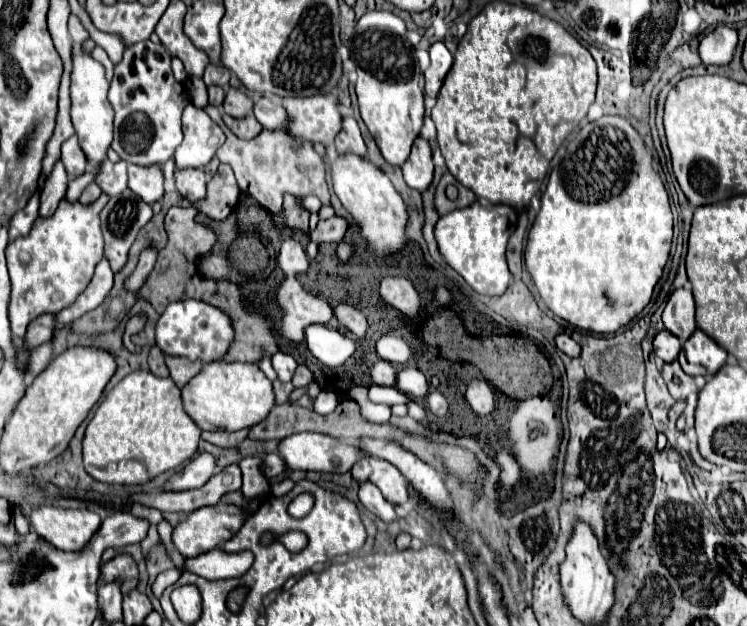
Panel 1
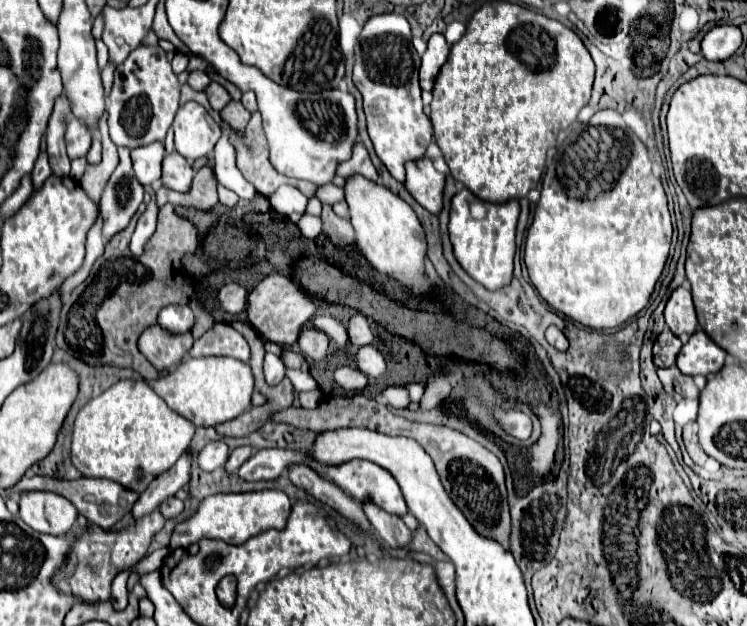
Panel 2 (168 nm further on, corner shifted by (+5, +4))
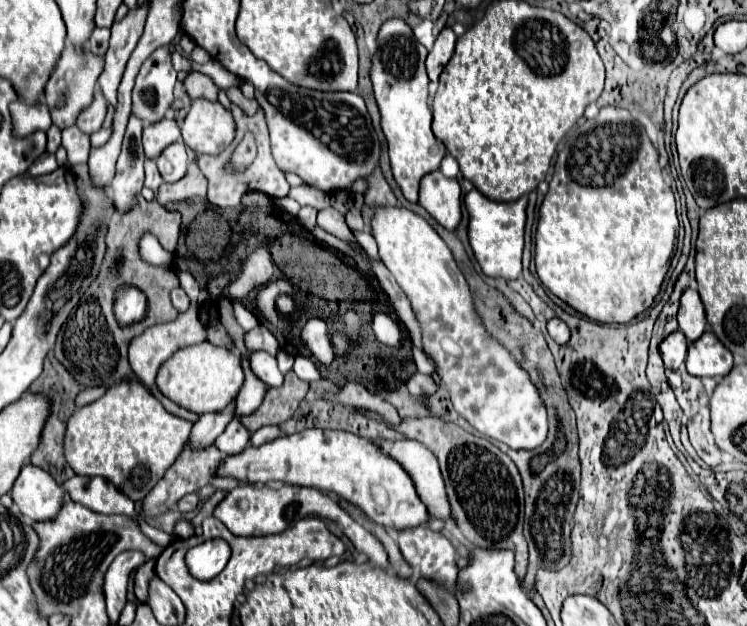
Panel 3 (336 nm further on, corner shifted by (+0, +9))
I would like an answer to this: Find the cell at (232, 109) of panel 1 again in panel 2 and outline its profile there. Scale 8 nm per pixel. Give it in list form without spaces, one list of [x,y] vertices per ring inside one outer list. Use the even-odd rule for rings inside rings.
[[[212,82],[204,92],[206,92],[208,100],[210,100],[210,106],[212,106],[216,112],[220,112],[220,110],[232,100],[230,94],[228,94],[228,90],[226,90],[224,86],[220,86],[218,82]]]

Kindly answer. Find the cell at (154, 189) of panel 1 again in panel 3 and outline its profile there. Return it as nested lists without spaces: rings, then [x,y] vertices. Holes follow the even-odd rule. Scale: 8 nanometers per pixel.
[[[163,117],[157,123],[151,123],[143,129],[143,147],[145,147],[145,155],[151,159],[157,159],[157,155],[171,145],[173,141],[181,139],[181,127],[175,119]]]

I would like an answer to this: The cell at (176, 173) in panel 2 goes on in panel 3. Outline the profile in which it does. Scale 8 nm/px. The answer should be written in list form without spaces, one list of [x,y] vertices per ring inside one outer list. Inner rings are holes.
[[[175,141],[169,147],[165,147],[161,151],[161,155],[157,157],[157,169],[163,177],[163,181],[167,181],[167,183],[179,181],[187,171],[187,163],[189,163],[187,149],[181,141]]]

